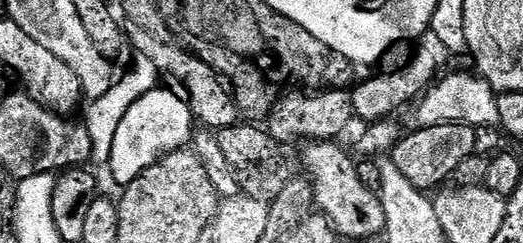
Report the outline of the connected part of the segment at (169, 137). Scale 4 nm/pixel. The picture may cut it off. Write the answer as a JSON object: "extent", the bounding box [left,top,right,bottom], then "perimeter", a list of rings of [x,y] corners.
{"extent":[109,87,193,187],"perimeter":[[[156,87],[148,94],[142,95],[125,113],[125,117],[117,126],[117,133],[113,138],[112,155],[109,164],[111,177],[125,187],[141,175],[153,163],[157,163],[165,155],[176,153],[184,148],[193,136],[193,116],[191,107],[174,88]]]}

